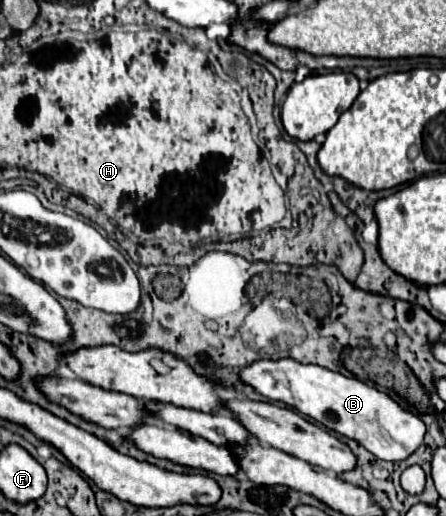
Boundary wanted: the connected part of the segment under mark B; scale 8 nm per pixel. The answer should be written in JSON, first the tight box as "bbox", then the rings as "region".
{"bbox":[237,358,425,460],"region":[[[291,358],[257,360],[245,368],[239,368],[237,376],[243,384],[249,384],[261,396],[283,402],[323,424],[325,428],[357,440],[381,460],[405,460],[423,442],[425,424],[415,412],[399,406],[391,396],[379,392],[373,386],[367,386],[357,378],[347,378],[315,364],[299,364]]]}

